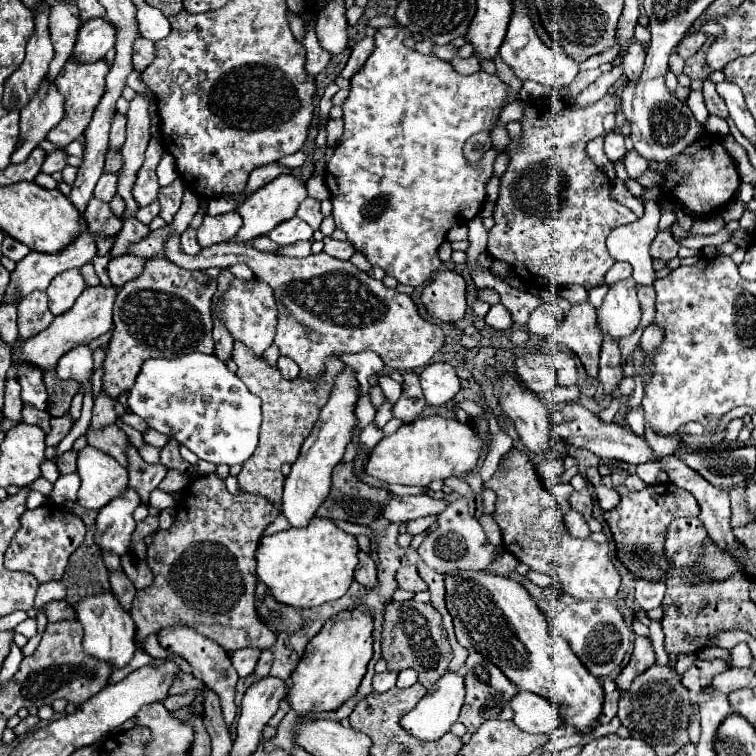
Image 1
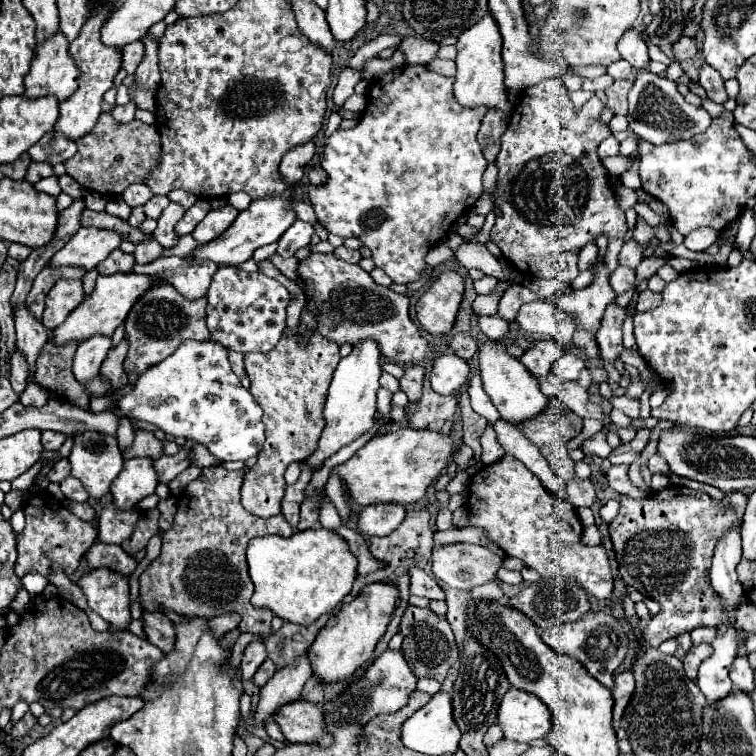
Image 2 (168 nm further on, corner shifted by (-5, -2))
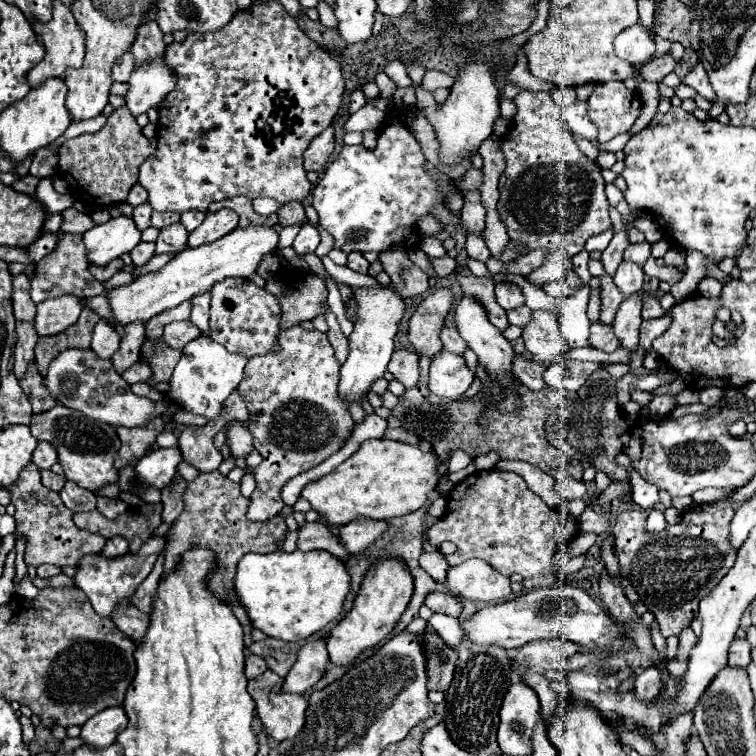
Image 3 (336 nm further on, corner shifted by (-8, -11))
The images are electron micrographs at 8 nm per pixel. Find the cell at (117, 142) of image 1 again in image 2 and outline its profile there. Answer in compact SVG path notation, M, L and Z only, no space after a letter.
M129 102L129 104L125 104L125 106L111 106L111 114L113 114L113 118L117 120L117 122L121 122L121 124L127 124L127 122L131 122L133 118L135 118L135 110L137 110L137 106L133 104L133 102Z

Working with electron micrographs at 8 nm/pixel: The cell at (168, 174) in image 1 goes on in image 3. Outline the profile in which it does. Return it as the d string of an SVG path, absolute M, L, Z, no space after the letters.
M184 211L182 215L180 215L180 223L188 229L188 231L194 231L202 221L204 221L204 217L206 217L206 213L202 213L202 211Z

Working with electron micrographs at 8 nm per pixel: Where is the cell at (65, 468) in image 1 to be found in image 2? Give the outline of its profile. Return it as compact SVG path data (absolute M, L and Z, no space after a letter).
M59 460L59 462L55 462L55 464L49 468L47 478L49 478L51 482L61 482L61 480L67 478L69 474L71 474L71 470L69 470L69 462L67 462L67 460Z

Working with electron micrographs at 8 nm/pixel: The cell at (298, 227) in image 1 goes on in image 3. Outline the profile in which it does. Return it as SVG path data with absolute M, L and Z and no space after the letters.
M304 223L304 225L300 227L300 233L296 235L292 247L294 247L296 253L306 255L306 253L314 253L316 247L318 247L318 243L320 243L318 229L312 227L312 225L308 225L308 223Z

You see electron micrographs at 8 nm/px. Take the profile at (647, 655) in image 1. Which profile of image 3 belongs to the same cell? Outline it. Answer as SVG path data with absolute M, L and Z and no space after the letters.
M700 503L682 513L682 521L666 525L660 533L646 529L648 513L644 509L622 511L614 521L614 551L620 573L640 595L640 601L656 615L664 637L680 635L682 629L698 617L698 603L732 569L736 551L728 551L728 523L732 507Z

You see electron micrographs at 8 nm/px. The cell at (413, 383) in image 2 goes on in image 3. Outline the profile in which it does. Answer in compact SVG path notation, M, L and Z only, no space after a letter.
M406 349L394 351L394 355L388 363L388 371L406 387L406 391L412 389L420 381L418 355L412 353L412 351L406 351Z

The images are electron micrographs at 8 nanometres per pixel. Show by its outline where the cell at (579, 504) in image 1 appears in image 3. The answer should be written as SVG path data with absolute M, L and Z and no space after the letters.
M552 471L552 477L556 481L558 495L562 495L566 501L576 501L576 499L584 497L584 493L586 493L584 481L572 479L566 471Z

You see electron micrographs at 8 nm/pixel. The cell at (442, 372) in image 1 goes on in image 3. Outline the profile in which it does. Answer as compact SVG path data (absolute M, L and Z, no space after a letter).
M440 351L430 367L428 389L438 397L456 401L466 393L472 379L474 375L466 367L464 357L448 351Z

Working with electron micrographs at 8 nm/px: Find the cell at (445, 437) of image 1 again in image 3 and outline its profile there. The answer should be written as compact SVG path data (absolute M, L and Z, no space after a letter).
M368 439L332 473L308 483L302 497L312 503L312 509L320 511L328 525L344 525L340 529L342 543L350 553L362 553L390 529L388 519L420 509L426 503L428 493L436 489L436 481L438 455L434 451L422 453L418 445L392 439Z

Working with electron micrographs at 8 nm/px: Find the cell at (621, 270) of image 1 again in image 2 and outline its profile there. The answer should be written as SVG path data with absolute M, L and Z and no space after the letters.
M627 240L625 246L619 252L619 264L621 266L629 266L629 268L637 268L637 264L643 260L643 250L641 246L637 246L637 242Z

